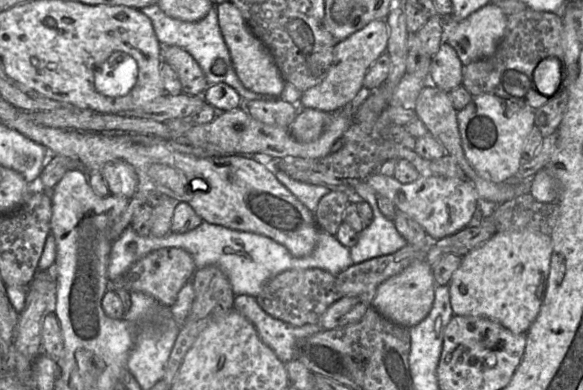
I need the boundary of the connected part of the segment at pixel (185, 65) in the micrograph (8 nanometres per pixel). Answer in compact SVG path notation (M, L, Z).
M163 46L162 61L169 63L177 72L182 92L190 96L201 96L209 86L196 60L178 46Z

